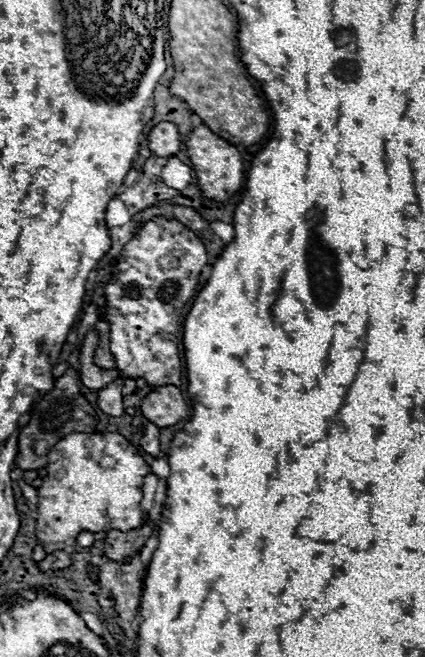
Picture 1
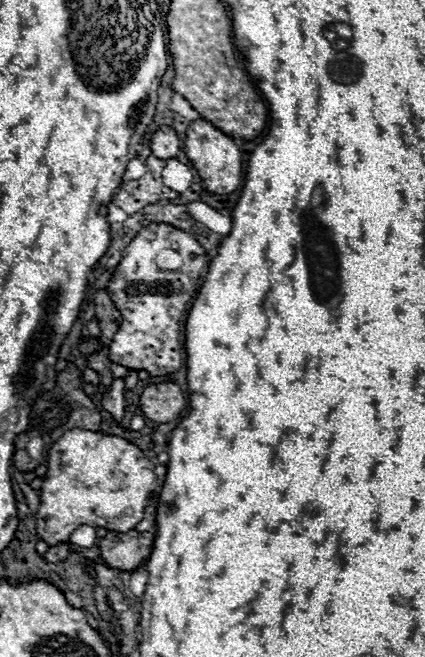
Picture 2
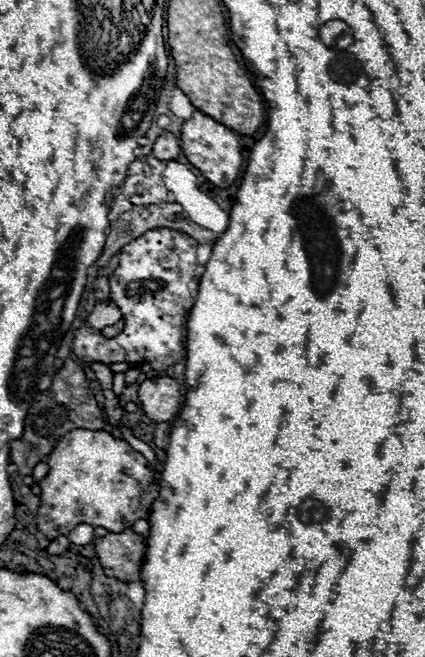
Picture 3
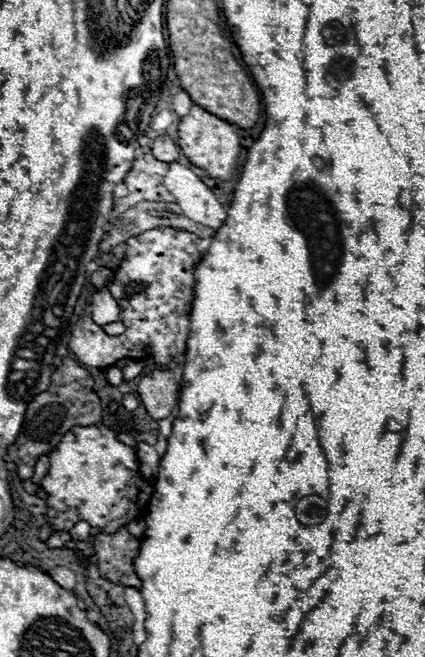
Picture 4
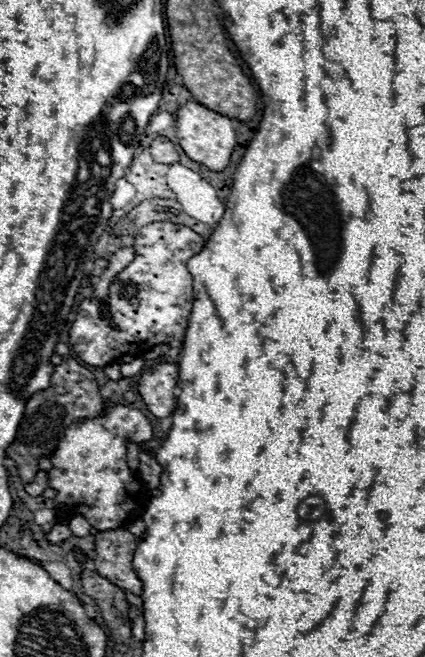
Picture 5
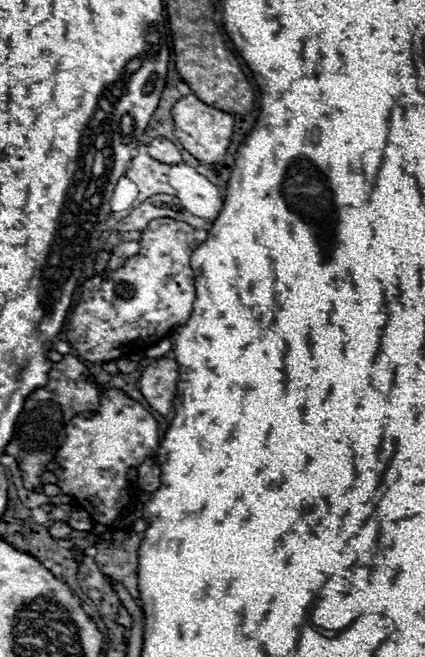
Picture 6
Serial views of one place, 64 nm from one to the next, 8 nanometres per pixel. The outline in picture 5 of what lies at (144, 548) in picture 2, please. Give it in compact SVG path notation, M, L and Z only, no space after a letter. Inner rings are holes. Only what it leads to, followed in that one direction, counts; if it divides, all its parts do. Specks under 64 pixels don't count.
M116 528L96 534L96 568L98 572L108 578L112 584L130 590L132 594L140 596L142 582L134 572L132 556L136 550L138 538L128 530Z

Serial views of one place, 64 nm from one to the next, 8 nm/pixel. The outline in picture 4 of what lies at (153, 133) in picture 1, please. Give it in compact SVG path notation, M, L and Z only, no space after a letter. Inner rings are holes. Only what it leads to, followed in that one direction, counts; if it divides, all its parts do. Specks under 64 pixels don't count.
M158 136L152 144L152 154L160 162L176 162L178 160L178 146L170 140L170 136Z

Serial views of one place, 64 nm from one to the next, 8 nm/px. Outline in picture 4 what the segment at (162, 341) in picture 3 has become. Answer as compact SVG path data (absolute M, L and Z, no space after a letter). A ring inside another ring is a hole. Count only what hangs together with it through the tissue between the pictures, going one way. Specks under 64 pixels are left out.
M158 226L130 238L124 260L110 284L126 332L120 336L106 334L92 320L92 312L86 310L70 336L70 350L78 360L86 366L106 368L122 358L140 360L142 356L152 356L158 366L168 366L174 354L184 354L194 298L192 264L200 258L198 242L200 238L196 234L172 226Z

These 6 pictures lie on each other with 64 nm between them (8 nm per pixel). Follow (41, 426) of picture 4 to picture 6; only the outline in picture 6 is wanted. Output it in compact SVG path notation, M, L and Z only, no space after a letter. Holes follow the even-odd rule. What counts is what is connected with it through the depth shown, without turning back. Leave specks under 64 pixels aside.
M64 354L60 362L52 364L52 370L48 372L48 384L42 388L36 388L24 402L24 410L20 412L14 428L14 436L8 442L6 454L14 456L20 470L24 472L24 486L28 490L42 488L42 472L46 472L46 464L54 460L56 450L64 442L66 436L66 424L80 412L96 410L100 404L98 388L84 380L86 366L72 354Z

